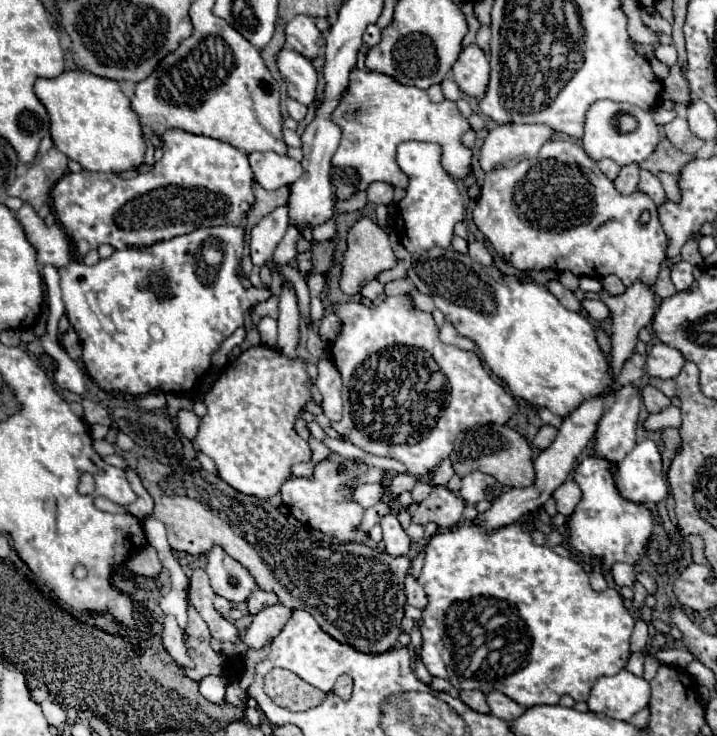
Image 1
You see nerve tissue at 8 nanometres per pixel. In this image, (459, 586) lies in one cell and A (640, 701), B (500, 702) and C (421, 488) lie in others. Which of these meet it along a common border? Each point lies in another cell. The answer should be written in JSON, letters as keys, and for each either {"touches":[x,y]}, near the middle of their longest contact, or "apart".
{"A":{"touches":[599,677]},"B":{"touches":[508,697]},"C":"apart"}

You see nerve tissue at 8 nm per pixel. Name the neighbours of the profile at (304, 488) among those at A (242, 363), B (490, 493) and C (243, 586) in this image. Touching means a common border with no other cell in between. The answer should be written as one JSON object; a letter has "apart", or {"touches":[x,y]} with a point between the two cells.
{"A":{"touches":[283,483]},"B":"apart","C":"apart"}

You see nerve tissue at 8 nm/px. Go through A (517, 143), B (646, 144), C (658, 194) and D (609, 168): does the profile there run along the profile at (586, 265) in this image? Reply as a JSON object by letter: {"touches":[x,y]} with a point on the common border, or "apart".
{"A":{"touches":[522,158]},"B":{"touches":[585,152]},"C":{"touches":[649,196]},"D":{"touches":[603,172]}}

